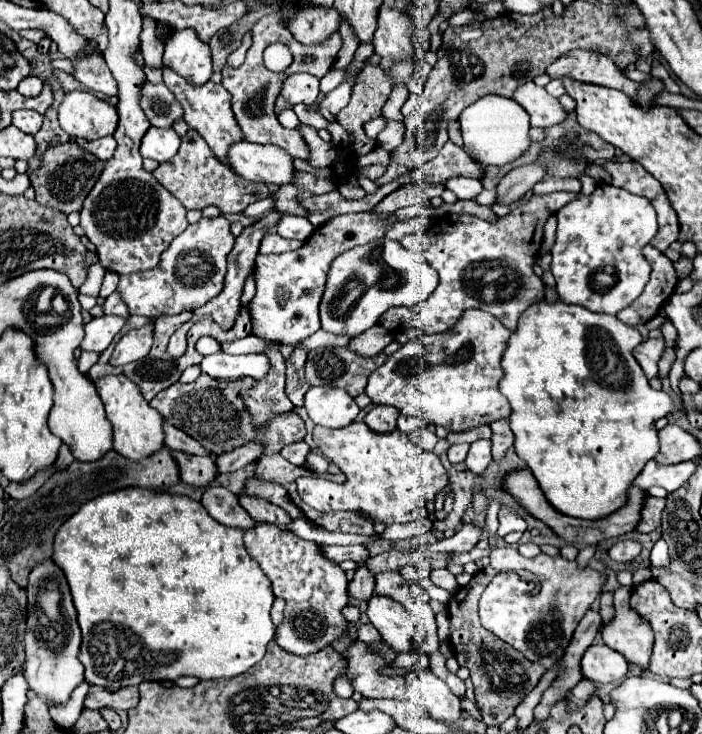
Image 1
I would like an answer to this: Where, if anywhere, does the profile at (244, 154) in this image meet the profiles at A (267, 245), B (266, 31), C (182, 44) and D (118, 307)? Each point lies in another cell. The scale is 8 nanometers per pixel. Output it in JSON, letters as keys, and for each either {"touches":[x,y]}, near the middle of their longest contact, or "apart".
{"A":"apart","B":{"touches":[272,144]},"C":"apart","D":"apart"}

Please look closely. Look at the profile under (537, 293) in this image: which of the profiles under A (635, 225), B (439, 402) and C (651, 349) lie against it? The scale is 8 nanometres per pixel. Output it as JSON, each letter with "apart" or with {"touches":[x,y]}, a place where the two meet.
{"A":{"touches":[566,204]},"B":{"touches":[461,317]},"C":"apart"}

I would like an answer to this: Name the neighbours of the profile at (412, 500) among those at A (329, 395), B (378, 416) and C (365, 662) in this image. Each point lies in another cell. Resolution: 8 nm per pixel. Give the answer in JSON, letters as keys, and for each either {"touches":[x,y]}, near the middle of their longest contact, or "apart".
{"A":{"touches":[334,428]},"B":{"touches":[375,431]},"C":"apart"}

